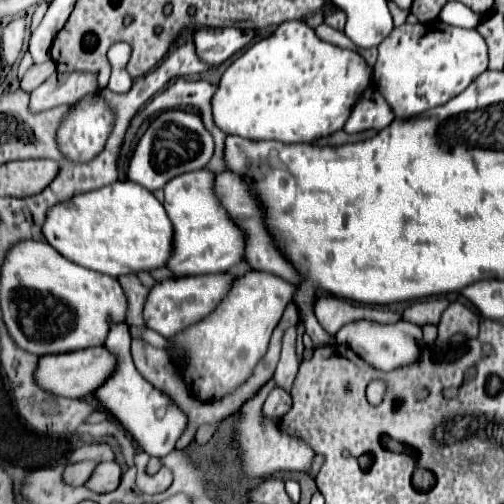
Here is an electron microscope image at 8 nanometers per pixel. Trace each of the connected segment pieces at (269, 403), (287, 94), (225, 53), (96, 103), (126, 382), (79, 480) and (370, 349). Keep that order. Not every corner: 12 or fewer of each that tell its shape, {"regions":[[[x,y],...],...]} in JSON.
{"regions":[[[274,388],[264,402],[266,416],[284,416],[292,398]],[[282,22],[226,68],[224,134],[286,144],[344,126],[358,52]],[[202,28],[196,56],[218,66],[254,38],[254,30]],[[96,90],[70,106],[56,132],[70,162],[104,150],[116,114]],[[126,322],[104,346],[116,368],[94,390],[148,456],[164,458],[184,414],[140,376]],[[96,462],[66,466],[64,484],[82,486]],[[406,320],[350,322],[336,334],[390,372],[418,356],[422,330]]]}

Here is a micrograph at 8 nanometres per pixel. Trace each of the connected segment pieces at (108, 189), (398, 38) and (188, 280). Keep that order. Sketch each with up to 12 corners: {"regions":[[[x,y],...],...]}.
{"regions":[[[130,180],[48,208],[46,242],[108,276],[154,270],[172,226]],[[402,24],[374,82],[396,118],[442,106],[488,70],[478,30]],[[230,274],[156,282],[144,324],[164,338],[202,320]]]}

